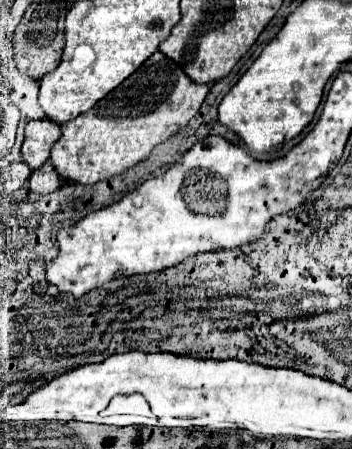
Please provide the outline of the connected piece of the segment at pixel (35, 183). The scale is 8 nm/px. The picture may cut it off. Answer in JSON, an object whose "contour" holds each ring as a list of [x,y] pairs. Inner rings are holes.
{"contour":[[[46,162],[42,168],[32,172],[32,176],[28,180],[28,186],[36,194],[50,194],[50,192],[60,188],[60,176],[54,170],[54,166],[50,162]]]}

